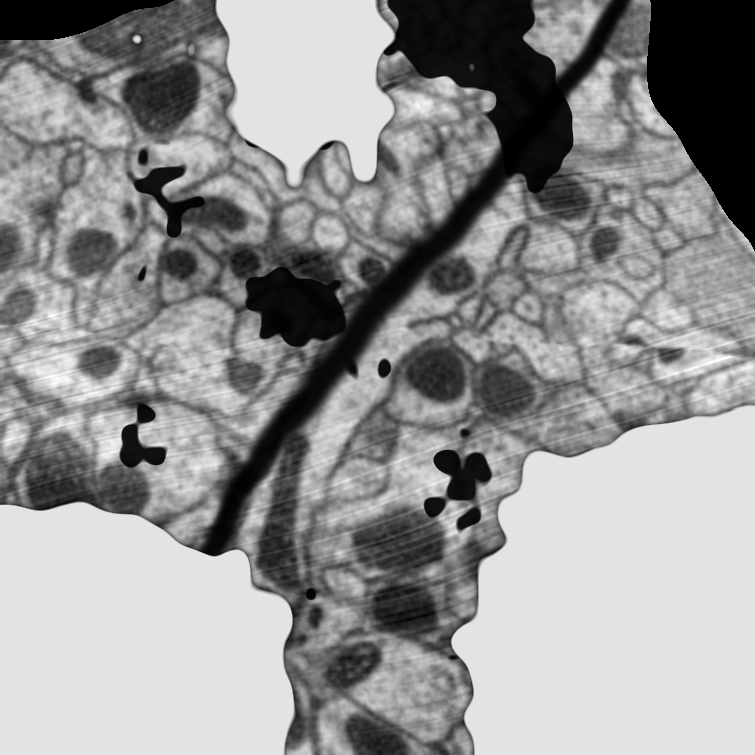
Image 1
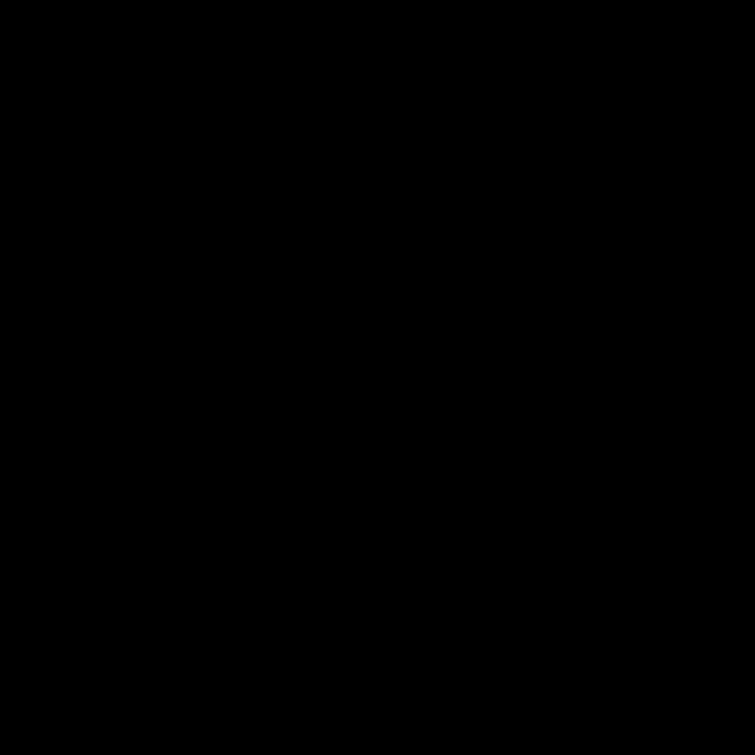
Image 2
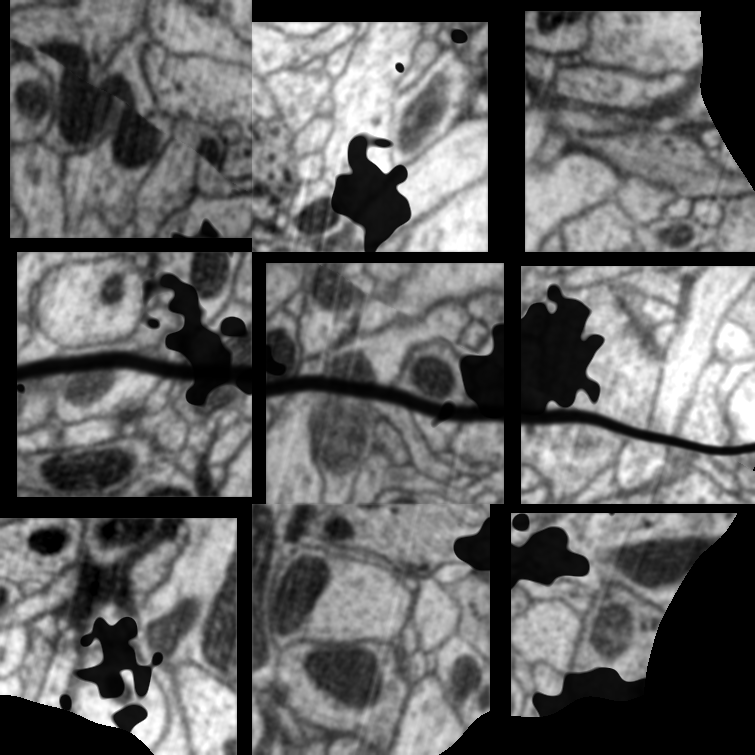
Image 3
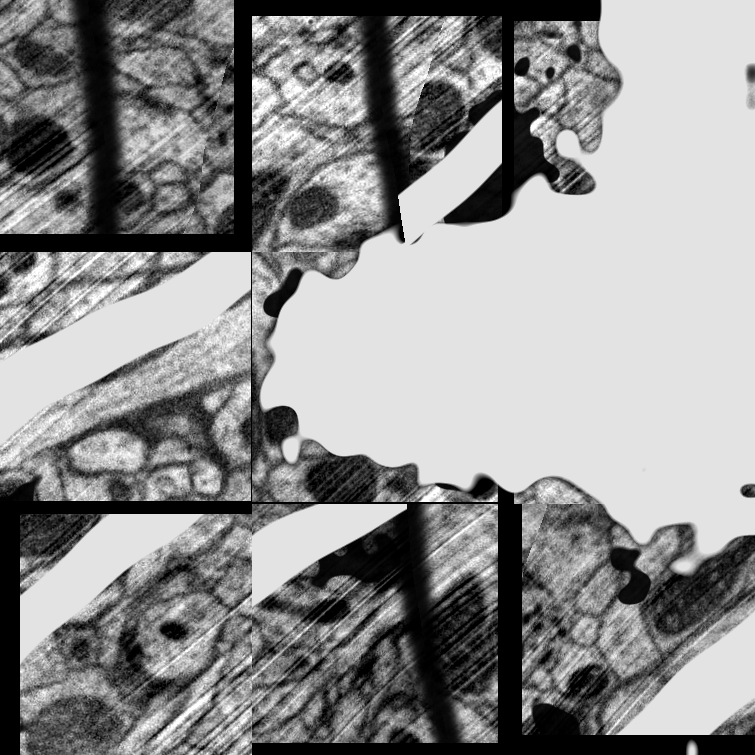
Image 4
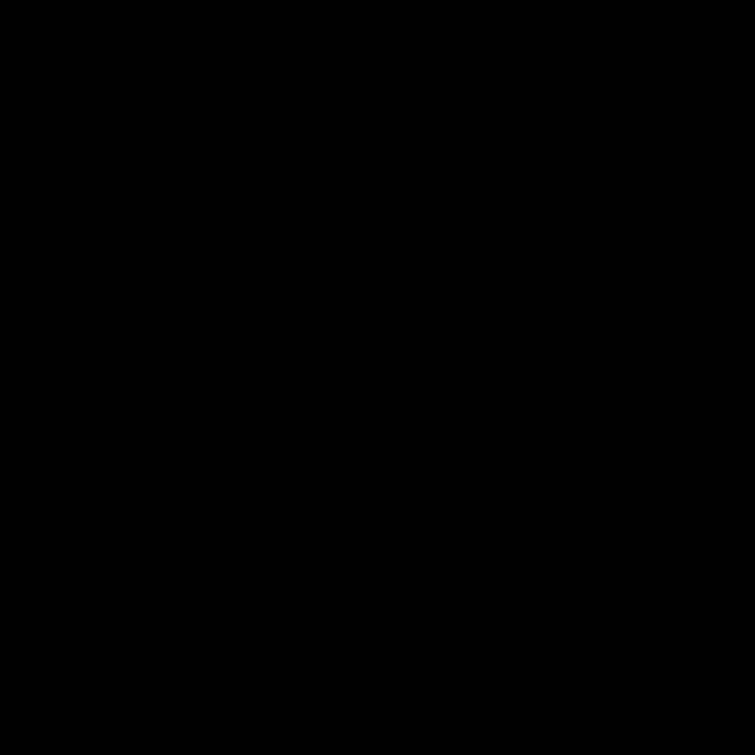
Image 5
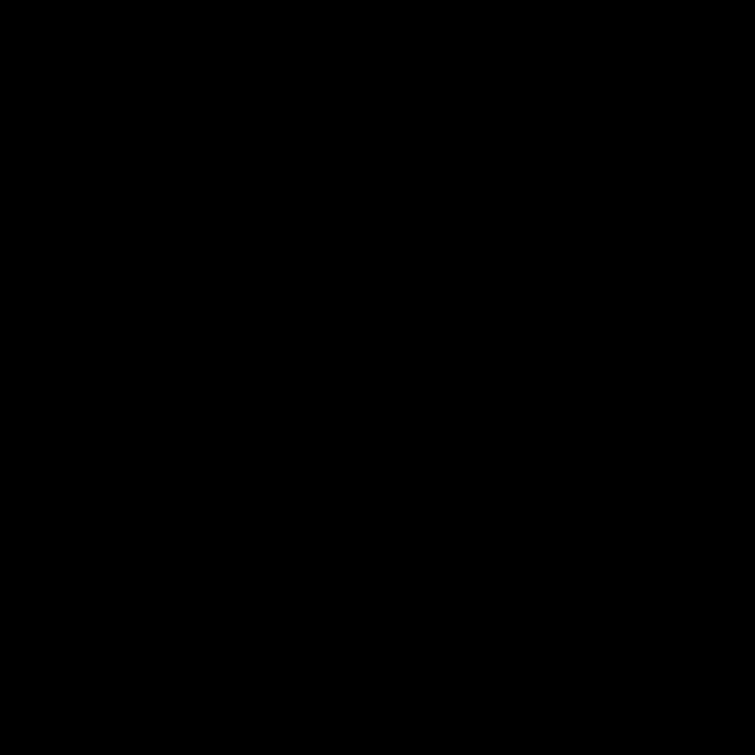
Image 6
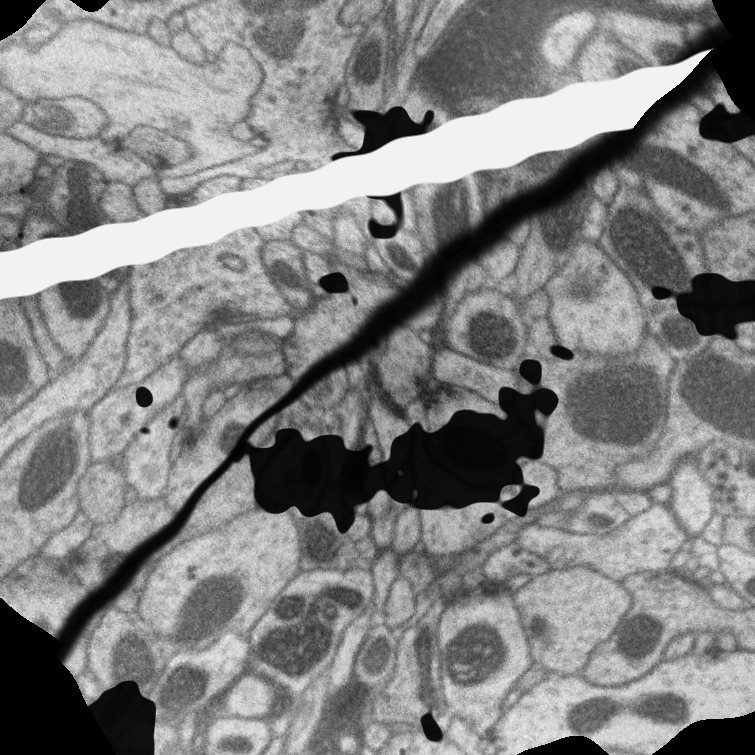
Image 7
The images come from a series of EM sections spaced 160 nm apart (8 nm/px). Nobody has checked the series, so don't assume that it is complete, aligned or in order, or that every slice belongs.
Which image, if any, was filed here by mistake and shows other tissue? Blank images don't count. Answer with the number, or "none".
none

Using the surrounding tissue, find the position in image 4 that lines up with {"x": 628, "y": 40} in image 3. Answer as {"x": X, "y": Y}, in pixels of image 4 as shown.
{"x": 86, "y": 262}

